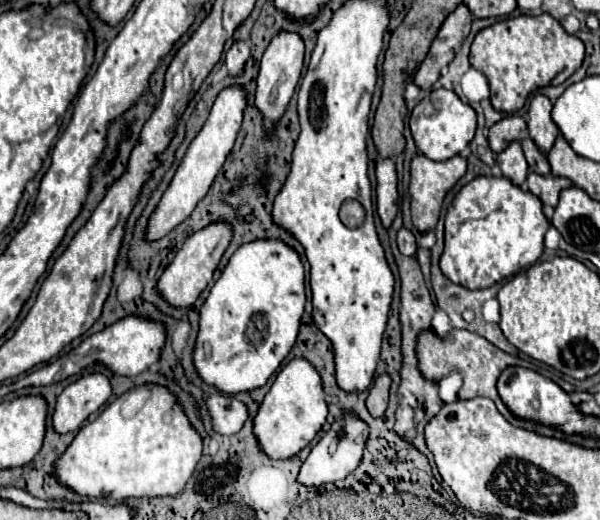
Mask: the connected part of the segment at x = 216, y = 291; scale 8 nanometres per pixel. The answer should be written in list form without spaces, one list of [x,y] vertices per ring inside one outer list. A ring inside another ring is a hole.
[[[255,239],[241,245],[231,255],[227,267],[211,287],[211,293],[199,311],[199,335],[193,361],[203,381],[229,395],[263,387],[279,369],[297,339],[305,301],[305,267],[301,255],[291,245],[281,239]]]

